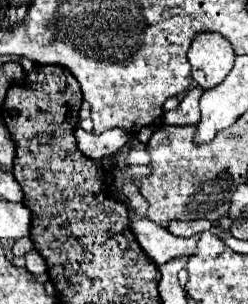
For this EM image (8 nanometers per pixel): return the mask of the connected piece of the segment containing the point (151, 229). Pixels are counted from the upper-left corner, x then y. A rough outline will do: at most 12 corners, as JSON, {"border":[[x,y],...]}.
{"border":[[118,188],[108,198],[128,206],[136,242],[156,264],[194,254],[198,234],[172,236],[148,216],[138,216]]}

